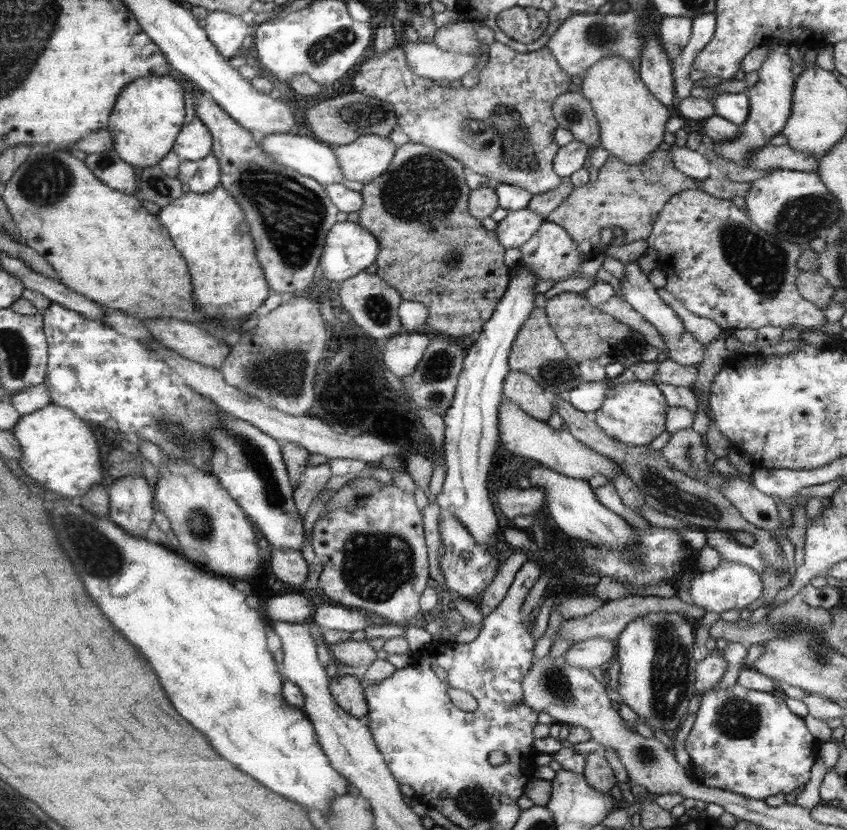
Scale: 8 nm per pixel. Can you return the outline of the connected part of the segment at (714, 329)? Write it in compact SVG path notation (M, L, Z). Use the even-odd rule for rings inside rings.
M664 287L657 288L657 292L661 295L662 300L666 301L666 304L669 304L670 308L673 308L674 312L678 314L686 328L689 329L704 346L708 346L712 340L718 340L718 336L722 334L723 328L718 326L714 320L696 316L694 312L690 312L680 300Z

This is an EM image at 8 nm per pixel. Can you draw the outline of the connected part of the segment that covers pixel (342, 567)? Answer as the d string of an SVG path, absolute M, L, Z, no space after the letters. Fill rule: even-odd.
M384 482L378 490L354 498L348 506L334 508L317 520L312 528L311 543L316 560L322 564L319 588L334 603L352 609L376 612L389 623L407 625L421 610L421 596L428 582L428 556L422 532L422 514L414 495L405 493L393 482Z

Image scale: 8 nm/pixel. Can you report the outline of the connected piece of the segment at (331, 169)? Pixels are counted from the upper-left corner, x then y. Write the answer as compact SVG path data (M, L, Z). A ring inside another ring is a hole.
M269 134L266 136L257 136L262 151L270 155L278 164L282 164L304 176L313 177L320 184L340 184L344 180L344 173L340 169L338 157L333 151L333 146L319 141L314 136L292 136L292 134Z

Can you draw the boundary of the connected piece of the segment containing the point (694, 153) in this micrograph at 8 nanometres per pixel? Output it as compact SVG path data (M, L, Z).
M672 144L669 148L674 164L681 169L686 176L703 181L714 174L712 164L703 155L701 150L690 149L687 146L679 147Z

